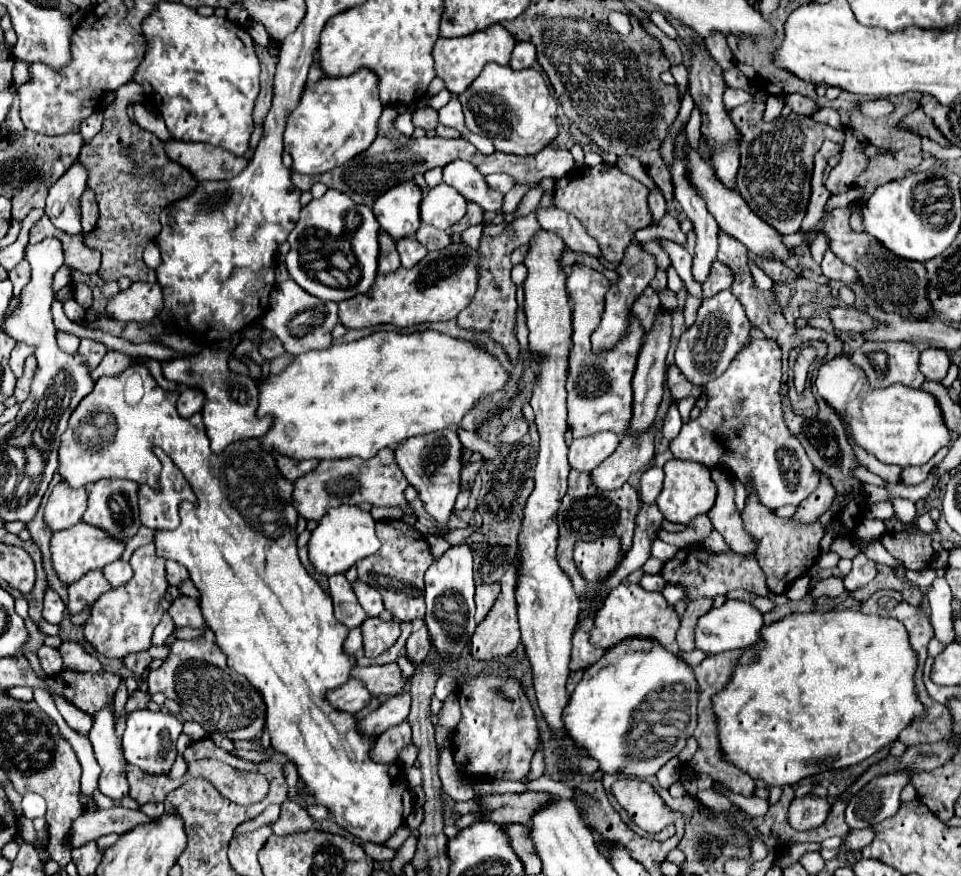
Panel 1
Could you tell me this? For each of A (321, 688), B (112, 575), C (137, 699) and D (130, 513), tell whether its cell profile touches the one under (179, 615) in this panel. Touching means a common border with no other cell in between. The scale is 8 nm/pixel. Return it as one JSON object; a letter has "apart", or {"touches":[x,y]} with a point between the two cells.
{"A":{"touches":[201,612]},"B":"apart","C":"apart","D":"apart"}

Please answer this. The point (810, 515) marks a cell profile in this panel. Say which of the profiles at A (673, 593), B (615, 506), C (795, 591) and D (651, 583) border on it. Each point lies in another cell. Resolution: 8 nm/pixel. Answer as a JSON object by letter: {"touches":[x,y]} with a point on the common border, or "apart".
{"A":"apart","B":"apart","C":"apart","D":"apart"}

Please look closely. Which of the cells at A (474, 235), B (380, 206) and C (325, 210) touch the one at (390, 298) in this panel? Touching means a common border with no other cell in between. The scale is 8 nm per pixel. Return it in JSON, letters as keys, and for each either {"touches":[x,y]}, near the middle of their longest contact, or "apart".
{"A":{"touches":[468,244]},"B":"apart","C":{"touches":[360,293]}}

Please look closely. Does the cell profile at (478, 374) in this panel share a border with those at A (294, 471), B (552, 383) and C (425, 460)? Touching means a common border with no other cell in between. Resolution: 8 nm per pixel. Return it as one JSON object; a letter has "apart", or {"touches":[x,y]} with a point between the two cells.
{"A":{"touches":[296,458]},"B":"apart","C":{"touches":[424,433]}}

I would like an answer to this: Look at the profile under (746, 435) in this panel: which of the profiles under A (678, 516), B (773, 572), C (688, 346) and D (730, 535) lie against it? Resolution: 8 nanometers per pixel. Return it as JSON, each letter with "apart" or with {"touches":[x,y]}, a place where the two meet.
{"A":{"touches":[693,460]},"B":{"touches":[760,501]},"C":{"touches":[729,364]},"D":{"touches":[721,468]}}

